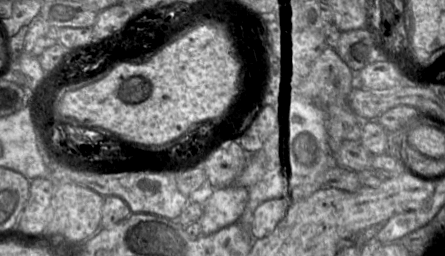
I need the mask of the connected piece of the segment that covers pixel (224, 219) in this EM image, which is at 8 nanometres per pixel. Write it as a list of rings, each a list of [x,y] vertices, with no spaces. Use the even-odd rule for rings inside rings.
[[[206,178],[203,188],[203,214],[198,220],[201,235],[209,235],[238,222],[248,199],[246,187],[231,185],[214,189]]]

